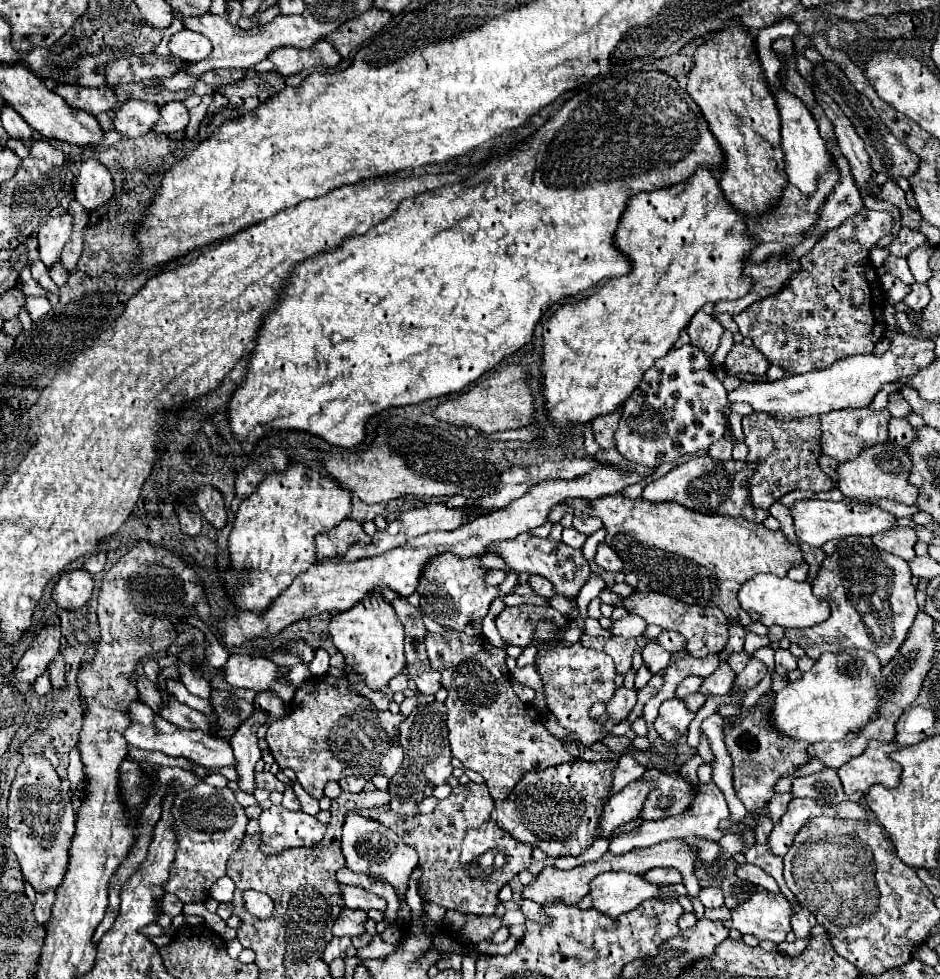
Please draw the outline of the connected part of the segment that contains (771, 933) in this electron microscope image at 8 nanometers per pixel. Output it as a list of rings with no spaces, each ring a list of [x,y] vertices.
[[[758,892],[752,896],[752,900],[744,902],[744,906],[732,908],[732,918],[724,920],[724,926],[730,930],[736,928],[740,934],[752,934],[758,940],[772,940],[772,942],[780,944],[780,942],[784,942],[786,934],[790,932],[790,914],[792,914],[792,908],[782,894],[774,896],[772,892],[766,892],[766,894]]]

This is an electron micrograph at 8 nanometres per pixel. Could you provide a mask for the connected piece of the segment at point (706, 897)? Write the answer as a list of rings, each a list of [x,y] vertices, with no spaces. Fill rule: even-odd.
[[[702,888],[698,898],[700,898],[700,902],[706,908],[720,908],[720,906],[724,906],[724,896],[722,896],[720,888]]]

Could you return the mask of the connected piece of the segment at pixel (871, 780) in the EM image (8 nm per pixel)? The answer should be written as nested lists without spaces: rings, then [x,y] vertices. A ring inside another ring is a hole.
[[[872,742],[860,756],[842,764],[838,768],[838,776],[842,780],[844,792],[846,794],[862,792],[866,796],[870,786],[874,784],[896,788],[900,784],[902,766],[888,758],[888,754],[894,750],[896,750],[894,744]]]

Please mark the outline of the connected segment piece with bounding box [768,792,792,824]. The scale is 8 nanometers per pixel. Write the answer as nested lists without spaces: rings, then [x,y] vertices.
[[[786,792],[786,794],[774,794],[774,796],[772,796],[772,800],[770,800],[770,804],[768,804],[768,814],[770,814],[770,818],[772,818],[774,824],[780,822],[780,818],[784,816],[786,806],[788,806],[790,800],[792,800],[792,796],[790,796],[788,792]]]

